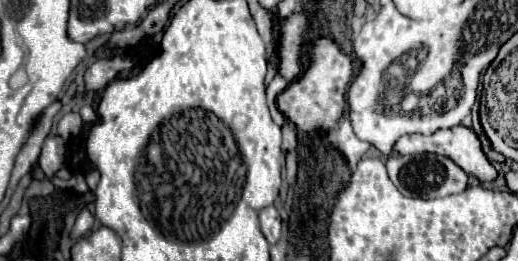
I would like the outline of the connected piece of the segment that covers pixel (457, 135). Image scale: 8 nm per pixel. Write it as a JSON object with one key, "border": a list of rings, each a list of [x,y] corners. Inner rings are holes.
{"border":[[[452,126],[452,128],[446,128],[446,130],[436,130],[434,134],[430,136],[424,136],[424,134],[406,134],[402,136],[398,142],[396,142],[396,148],[394,148],[398,154],[420,154],[420,152],[432,152],[432,154],[440,154],[440,156],[446,156],[450,160],[454,160],[466,174],[478,178],[480,182],[494,182],[498,178],[498,170],[492,166],[492,162],[488,160],[488,156],[484,154],[482,150],[482,144],[480,144],[480,136],[470,128],[470,126]]]}

